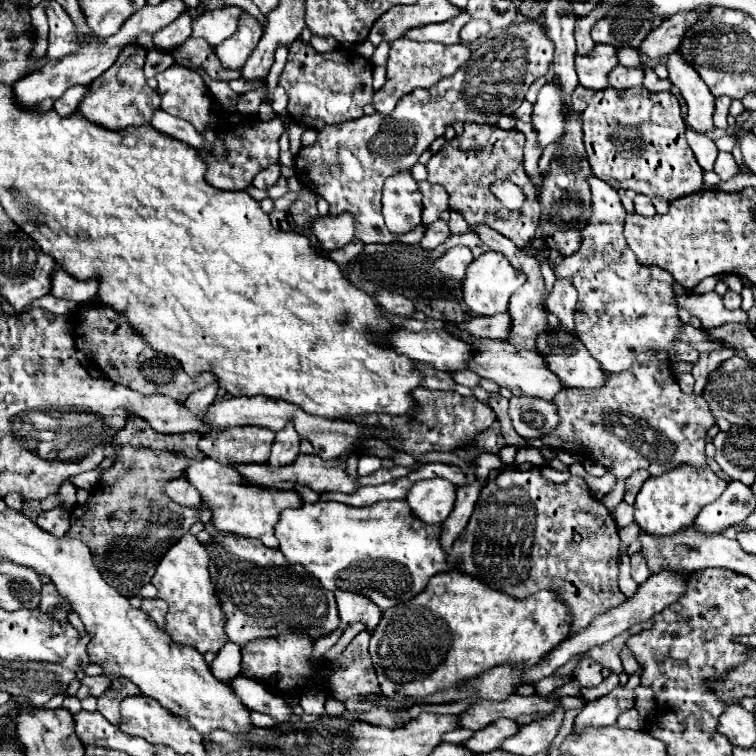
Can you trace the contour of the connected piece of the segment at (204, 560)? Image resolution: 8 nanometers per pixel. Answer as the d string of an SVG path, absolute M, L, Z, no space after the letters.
M186 532L158 562L152 584L158 588L158 598L168 602L166 632L178 644L196 648L210 664L218 650L228 642L224 636L224 612L212 592L208 574L208 552L192 532Z

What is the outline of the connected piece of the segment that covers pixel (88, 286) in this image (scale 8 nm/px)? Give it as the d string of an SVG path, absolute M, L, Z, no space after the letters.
M56 268L50 276L52 280L52 290L50 294L56 298L64 298L64 300L72 300L72 302L86 302L92 300L96 296L96 280L76 280L72 276L68 276L62 268Z

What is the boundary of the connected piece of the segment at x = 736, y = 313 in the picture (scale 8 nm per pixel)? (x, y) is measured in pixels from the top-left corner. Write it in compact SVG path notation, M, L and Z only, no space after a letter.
M708 292L702 296L680 296L676 300L678 300L678 306L684 306L686 310L692 312L692 316L700 318L704 330L714 330L728 322L750 326L748 314L742 308L738 310L724 308L722 298L716 292Z

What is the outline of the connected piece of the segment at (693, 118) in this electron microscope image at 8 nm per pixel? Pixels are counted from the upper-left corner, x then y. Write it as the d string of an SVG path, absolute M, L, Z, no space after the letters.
M674 52L668 56L668 78L674 86L678 86L682 98L688 106L686 122L696 132L706 134L706 130L714 130L714 96L704 84L704 80L694 72L694 68L680 56L680 52Z

